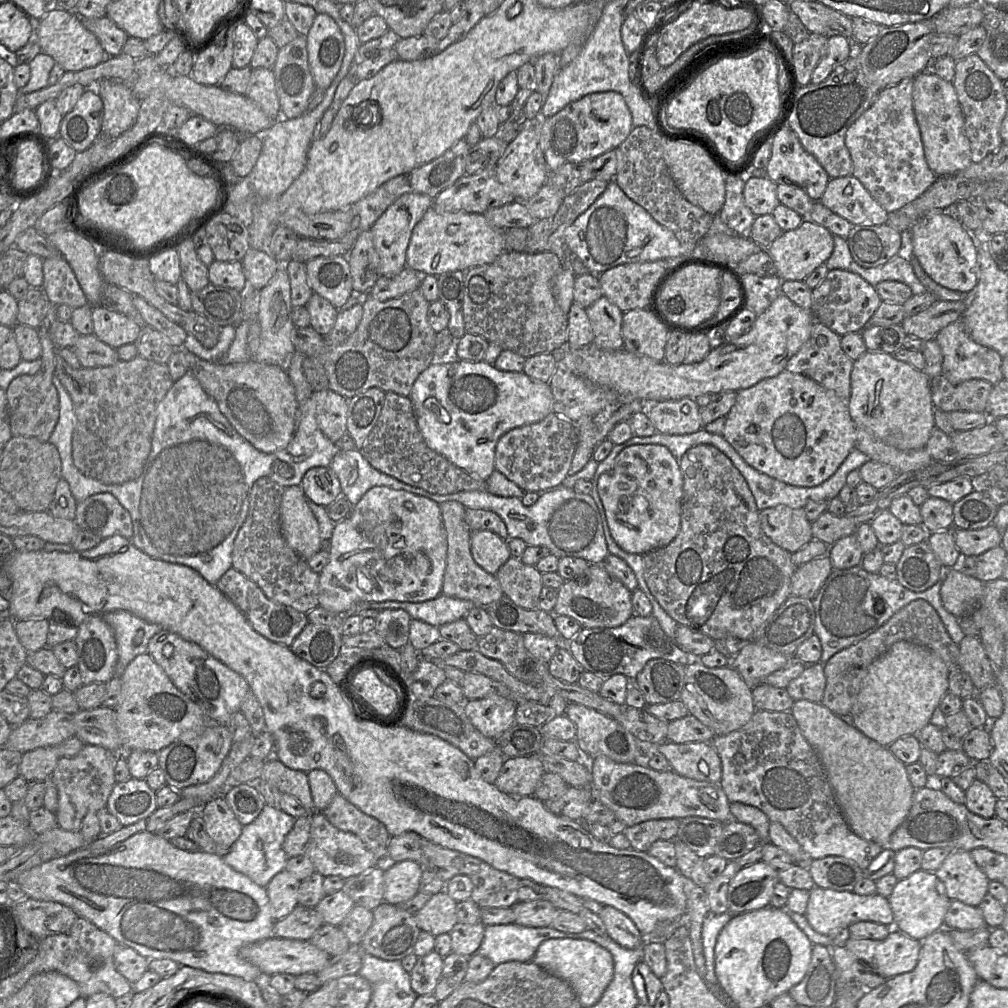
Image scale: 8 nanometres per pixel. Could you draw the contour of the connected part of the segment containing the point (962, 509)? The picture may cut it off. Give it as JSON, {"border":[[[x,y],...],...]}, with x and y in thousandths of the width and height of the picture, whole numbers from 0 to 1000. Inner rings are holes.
{"border":[[[965,486],[945,500],[945,524],[969,526],[984,520],[991,502],[977,488]]]}

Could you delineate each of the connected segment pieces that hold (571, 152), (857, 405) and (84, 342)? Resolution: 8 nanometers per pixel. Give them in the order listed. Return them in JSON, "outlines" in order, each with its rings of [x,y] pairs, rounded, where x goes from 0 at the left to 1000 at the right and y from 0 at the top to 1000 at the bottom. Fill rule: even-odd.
{"outlines":[[[[586,92],[564,102],[547,116],[535,116],[536,146],[546,171],[550,171],[561,162],[588,159],[611,148],[620,140],[627,127],[626,111],[615,92]]],[[[860,348],[846,359],[844,391],[840,398],[843,413],[850,424],[864,429],[869,435],[892,446],[910,446],[919,442],[928,426],[923,375],[917,368],[888,356],[885,351]]],[[[93,331],[79,332],[72,348],[82,365],[106,364],[119,358],[116,346],[101,339]]]]}

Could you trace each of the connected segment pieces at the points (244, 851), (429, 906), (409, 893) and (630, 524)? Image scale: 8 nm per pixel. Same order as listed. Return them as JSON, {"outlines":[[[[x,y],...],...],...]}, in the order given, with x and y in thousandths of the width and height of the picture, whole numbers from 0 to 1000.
{"outlines":[[[[263,798],[256,811],[241,819],[240,826],[228,844],[220,851],[229,861],[247,870],[252,876],[264,880],[268,873],[283,862],[285,848],[280,841],[284,828],[291,821],[294,812],[283,807],[277,801]]],[[[440,884],[431,887],[411,908],[417,923],[435,929],[446,926],[452,918],[452,894]]],[[[413,854],[381,856],[381,889],[380,894],[397,898],[416,885],[419,861]]],[[[630,440],[620,444],[607,463],[593,476],[593,489],[598,499],[605,529],[615,544],[639,551],[663,541],[673,530],[676,521],[678,471],[665,446],[655,440]]]]}

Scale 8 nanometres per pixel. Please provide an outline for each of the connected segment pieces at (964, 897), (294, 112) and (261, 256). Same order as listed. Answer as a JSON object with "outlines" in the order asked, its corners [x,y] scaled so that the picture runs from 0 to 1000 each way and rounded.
{"outlines":[[[[946,844],[927,866],[942,893],[970,900],[980,886],[982,873],[970,860],[961,844]]],[[[296,35],[277,48],[271,65],[279,116],[292,118],[304,111],[313,84],[306,63],[304,36]]],[[[250,246],[246,247],[239,260],[247,286],[256,289],[268,280],[278,264],[265,248]]]]}

